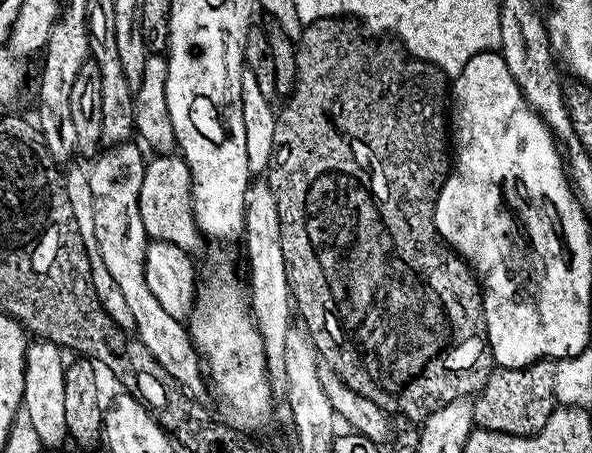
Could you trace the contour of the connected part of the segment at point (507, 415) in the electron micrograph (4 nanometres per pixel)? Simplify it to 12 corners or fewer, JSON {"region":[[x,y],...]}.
{"region":[[555,364],[493,368],[472,423],[533,437],[558,404]]}

